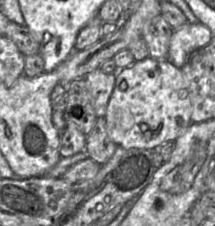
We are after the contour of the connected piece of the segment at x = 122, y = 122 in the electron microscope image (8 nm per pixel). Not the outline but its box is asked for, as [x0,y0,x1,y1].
[106,56,192,150]

